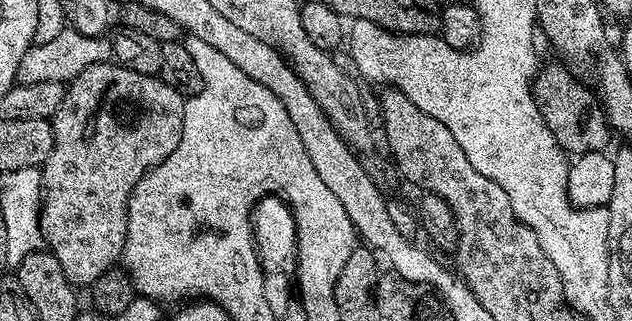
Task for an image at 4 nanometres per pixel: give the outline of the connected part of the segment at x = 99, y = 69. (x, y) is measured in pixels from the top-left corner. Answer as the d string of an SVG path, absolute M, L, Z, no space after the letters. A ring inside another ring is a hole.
M114 61L89 65L89 69L85 69L81 74L74 76L66 84L61 105L55 116L50 120L53 149L41 168L44 192L41 196L39 217L41 220L41 234L46 246L57 257L65 277L76 288L90 288L91 283L97 281L97 277L101 277L101 273L105 273L120 262L123 246L127 240L127 202L137 185L137 181L141 181L143 174L151 170L152 167L161 165L161 161L165 161L169 157L169 153L173 153L173 149L177 149L177 141L181 141L181 129L183 128L184 102L185 96L177 89L165 85L163 79L154 75L137 73L133 69L122 67L121 64Z

